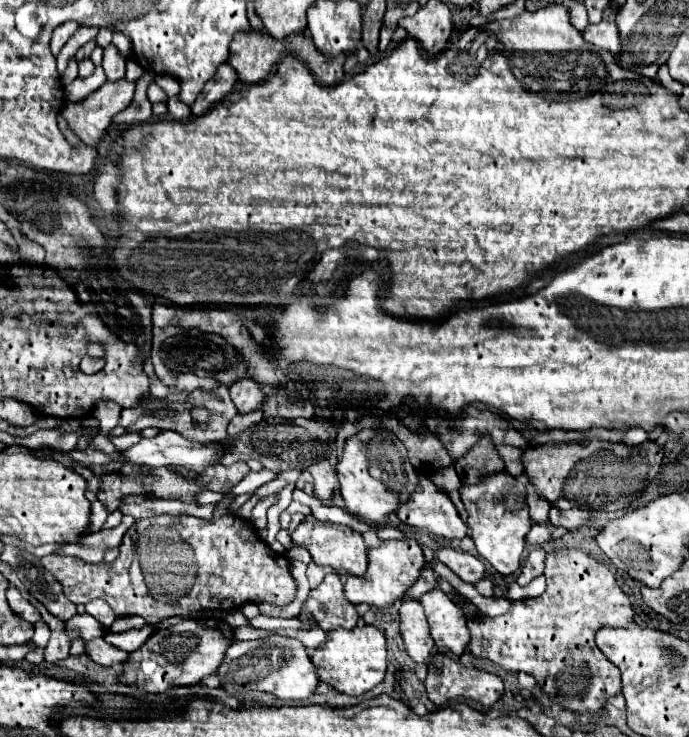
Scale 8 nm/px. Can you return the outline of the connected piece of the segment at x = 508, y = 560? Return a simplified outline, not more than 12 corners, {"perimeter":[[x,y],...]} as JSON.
{"perimeter":[[508,473],[460,487],[470,537],[500,573],[520,567],[532,519]]}

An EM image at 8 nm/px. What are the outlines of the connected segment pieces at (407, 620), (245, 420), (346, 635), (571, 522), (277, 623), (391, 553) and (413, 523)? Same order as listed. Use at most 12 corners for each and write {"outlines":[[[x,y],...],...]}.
{"outlines":[[[418,599],[400,605],[400,633],[416,663],[434,641]],[[262,411],[236,415],[228,425],[230,437],[258,425]],[[374,625],[334,629],[310,655],[320,681],[362,695],[386,673]],[[550,509],[550,523],[568,531],[578,529],[588,511]],[[258,615],[250,625],[264,631],[276,631],[282,627],[308,629],[300,619]],[[414,541],[368,551],[364,577],[346,577],[354,605],[390,609],[426,565]],[[420,477],[396,511],[404,525],[432,537],[468,535],[448,495]]]}

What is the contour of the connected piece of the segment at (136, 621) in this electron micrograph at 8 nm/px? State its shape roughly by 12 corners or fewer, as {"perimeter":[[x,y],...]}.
{"perimeter":[[120,617],[112,623],[112,633],[142,629],[142,617]]}

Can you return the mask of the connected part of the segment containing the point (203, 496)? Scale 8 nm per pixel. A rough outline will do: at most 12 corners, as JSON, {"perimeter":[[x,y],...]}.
{"perimeter":[[210,490],[196,495],[197,505],[217,504],[223,495]]}

